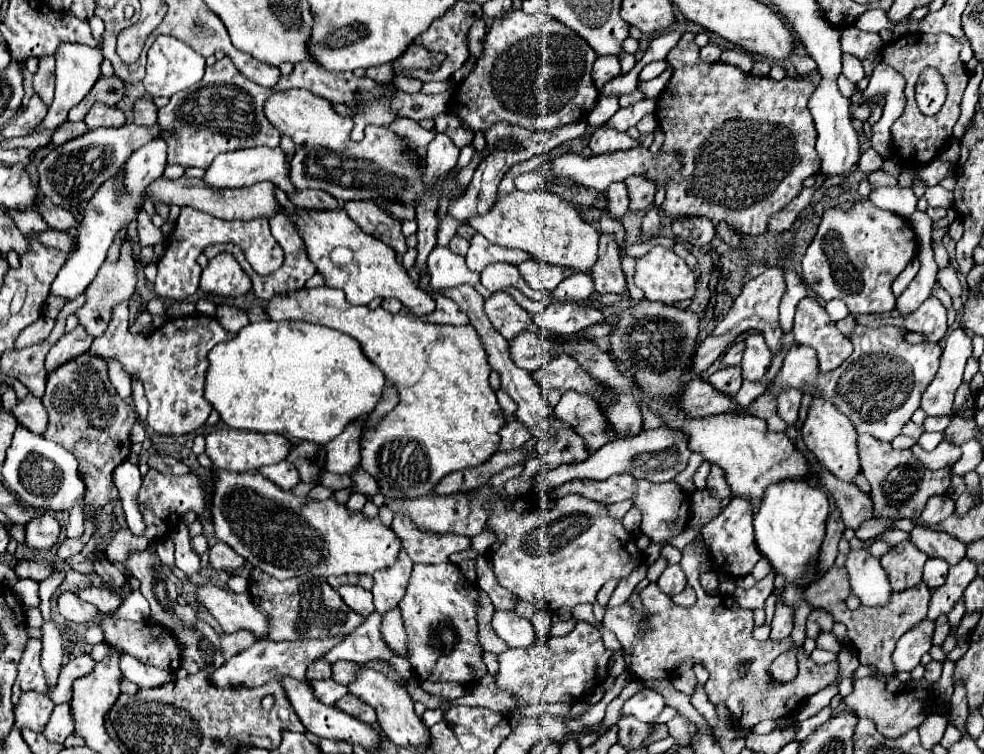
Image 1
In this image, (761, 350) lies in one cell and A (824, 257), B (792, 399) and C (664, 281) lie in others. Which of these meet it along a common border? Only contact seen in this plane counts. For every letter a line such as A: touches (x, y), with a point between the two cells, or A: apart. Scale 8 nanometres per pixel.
A: apart
B: apart
C: apart

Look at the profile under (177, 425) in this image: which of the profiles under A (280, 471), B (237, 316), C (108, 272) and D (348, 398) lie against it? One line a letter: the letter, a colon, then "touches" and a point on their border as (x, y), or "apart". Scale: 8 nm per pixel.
A: apart
B: touches (223, 326)
C: touches (110, 317)
D: touches (206, 369)

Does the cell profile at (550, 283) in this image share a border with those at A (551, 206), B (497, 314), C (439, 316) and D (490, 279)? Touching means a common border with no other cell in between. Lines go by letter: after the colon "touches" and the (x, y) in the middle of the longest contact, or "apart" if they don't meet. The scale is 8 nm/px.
A: touches (557, 265)
B: apart
C: apart
D: touches (528, 284)

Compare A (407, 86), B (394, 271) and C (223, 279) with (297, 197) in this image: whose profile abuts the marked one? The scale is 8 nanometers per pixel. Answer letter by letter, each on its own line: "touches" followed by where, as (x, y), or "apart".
A: apart
B: touches (318, 209)
C: apart

